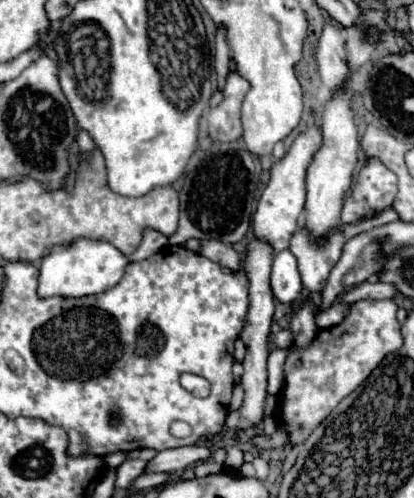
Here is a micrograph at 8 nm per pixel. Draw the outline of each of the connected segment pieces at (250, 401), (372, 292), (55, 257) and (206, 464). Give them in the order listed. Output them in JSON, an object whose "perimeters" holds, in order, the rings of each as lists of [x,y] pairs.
{"perimeters":[[[[253,237],[245,253],[245,275],[249,279],[249,313],[245,315],[245,329],[241,331],[241,337],[239,337],[247,347],[247,355],[243,361],[245,373],[241,379],[245,399],[239,411],[231,411],[227,415],[227,421],[225,421],[227,429],[251,427],[263,419],[263,403],[267,397],[267,369],[265,367],[267,367],[267,357],[269,357],[269,333],[271,333],[271,321],[273,321],[273,311],[275,311],[275,297],[269,285],[271,263],[273,263],[273,247],[261,241],[259,237]]],[[[365,281],[361,285],[355,285],[353,289],[347,289],[339,297],[339,303],[351,305],[351,303],[357,303],[361,299],[391,299],[395,293],[397,293],[397,289],[389,283],[367,283]]],[[[79,239],[69,247],[53,247],[53,251],[41,263],[37,295],[45,299],[45,297],[85,297],[105,293],[105,289],[113,289],[113,285],[121,281],[127,263],[129,259],[123,253],[119,253],[113,245],[103,241]]],[[[207,460],[199,463],[195,467],[195,476],[196,477],[205,477],[210,474],[219,473],[222,470],[222,466],[216,464],[214,461]]]]}

